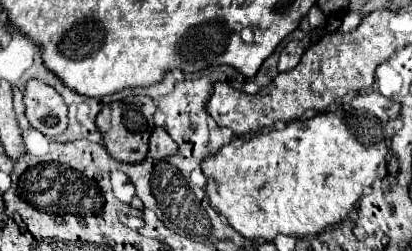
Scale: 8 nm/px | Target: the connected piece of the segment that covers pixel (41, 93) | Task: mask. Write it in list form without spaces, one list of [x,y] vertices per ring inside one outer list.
[[[41,81],[27,83],[25,117],[47,137],[57,137],[67,129],[67,105],[63,97]]]

